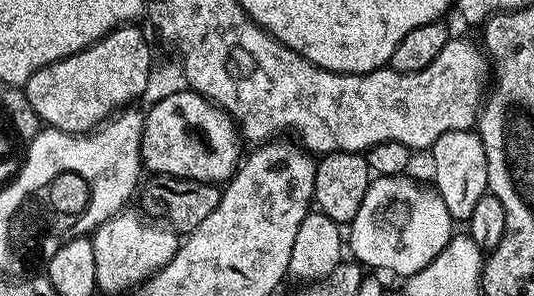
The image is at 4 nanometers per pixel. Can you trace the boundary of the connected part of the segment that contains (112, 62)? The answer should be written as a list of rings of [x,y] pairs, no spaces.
[[[134,23],[119,25],[95,45],[48,67],[40,67],[36,75],[29,77],[24,92],[41,121],[65,133],[87,134],[99,128],[111,115],[137,102],[144,87],[148,87],[152,68],[150,45],[138,27]]]

